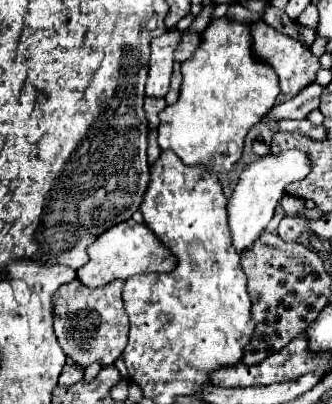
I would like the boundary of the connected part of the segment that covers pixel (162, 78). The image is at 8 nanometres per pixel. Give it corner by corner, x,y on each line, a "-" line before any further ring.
177,29
167,31
151,41
151,61
149,75
145,85
147,97
165,97
169,91
169,79
173,71
173,51
181,41
181,33

